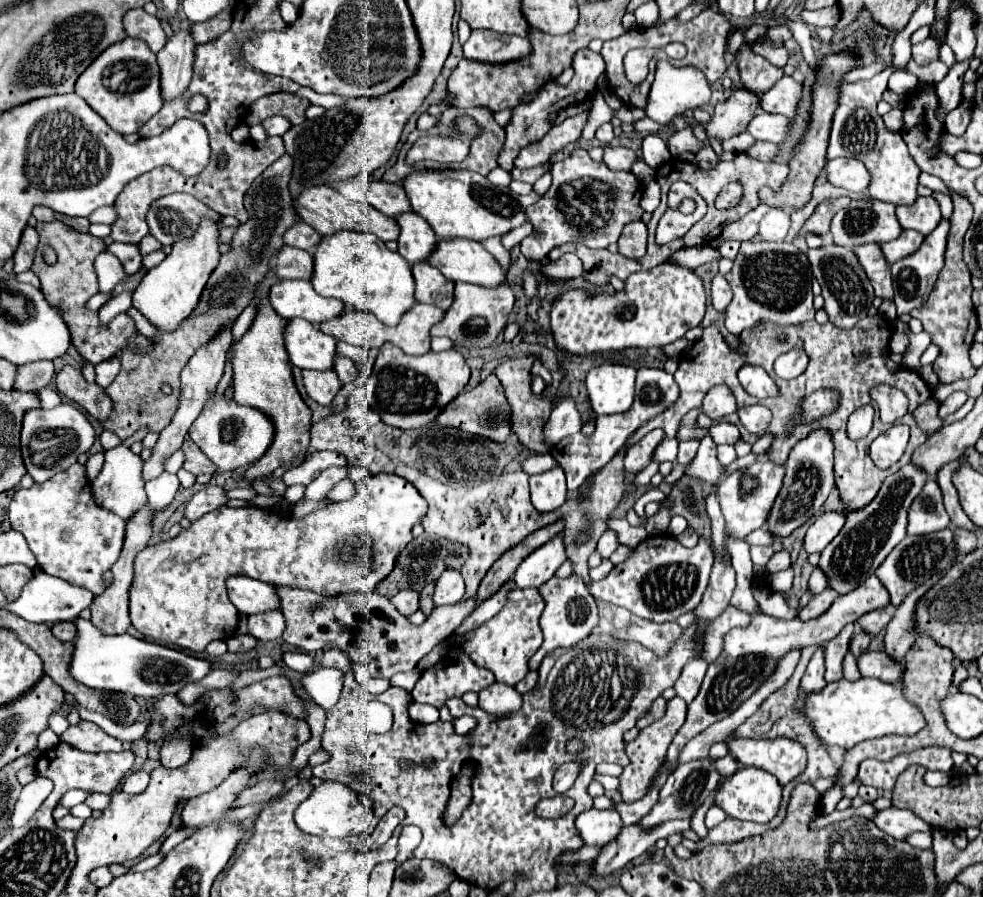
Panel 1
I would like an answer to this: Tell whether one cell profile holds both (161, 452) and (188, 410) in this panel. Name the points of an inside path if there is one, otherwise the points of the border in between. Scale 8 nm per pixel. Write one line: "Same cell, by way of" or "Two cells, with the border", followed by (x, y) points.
Same cell, by way of (171, 431)

